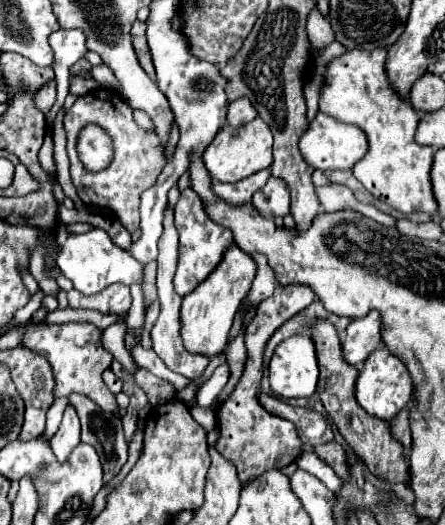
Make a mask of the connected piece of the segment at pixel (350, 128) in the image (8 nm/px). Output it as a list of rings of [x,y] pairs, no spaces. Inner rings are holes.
[[[317,113],[317,117],[309,123],[307,131],[299,139],[299,149],[303,159],[313,167],[321,171],[333,171],[333,169],[351,169],[365,153],[367,153],[367,137],[365,133],[349,123],[341,123],[331,115]]]

